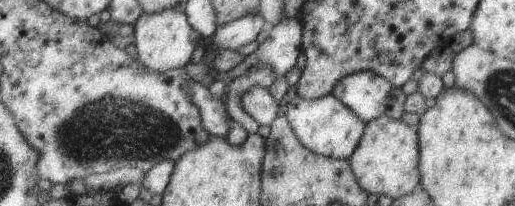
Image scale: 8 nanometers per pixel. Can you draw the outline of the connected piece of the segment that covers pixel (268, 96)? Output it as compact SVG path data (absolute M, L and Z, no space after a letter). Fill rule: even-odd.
M250 87L242 95L242 107L260 126L272 126L278 118L278 101L266 87Z

